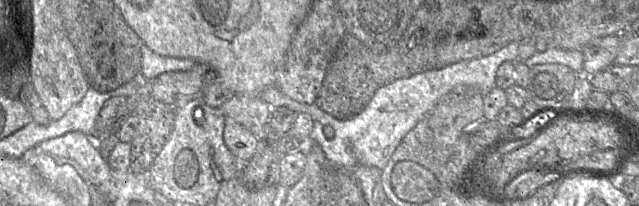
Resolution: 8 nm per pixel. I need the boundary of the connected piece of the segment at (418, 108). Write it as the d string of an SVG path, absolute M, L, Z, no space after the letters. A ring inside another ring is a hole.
M512 41L491 55L460 61L441 69L396 80L378 89L366 108L350 120L338 120L321 110L315 103L297 102L276 86L264 89L258 97L271 108L286 107L296 113L307 113L312 117L314 125L311 134L306 139L300 140L299 151L305 155L318 144L326 158L339 168L353 169L355 166L366 166L382 170L402 139L454 87L475 87L485 96L495 86L495 75L499 66L506 61L518 60L518 46L519 41ZM326 125L333 127L335 131L333 139L324 136L323 126Z

